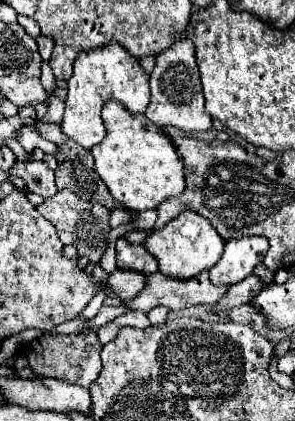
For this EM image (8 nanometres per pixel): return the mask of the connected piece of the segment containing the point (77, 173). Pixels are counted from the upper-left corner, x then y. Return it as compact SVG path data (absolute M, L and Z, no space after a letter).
M80 153L74 159L60 163L56 169L56 187L70 189L76 195L80 195L80 199L100 203L110 211L122 207L110 195L100 175L94 171L94 161L90 153Z

